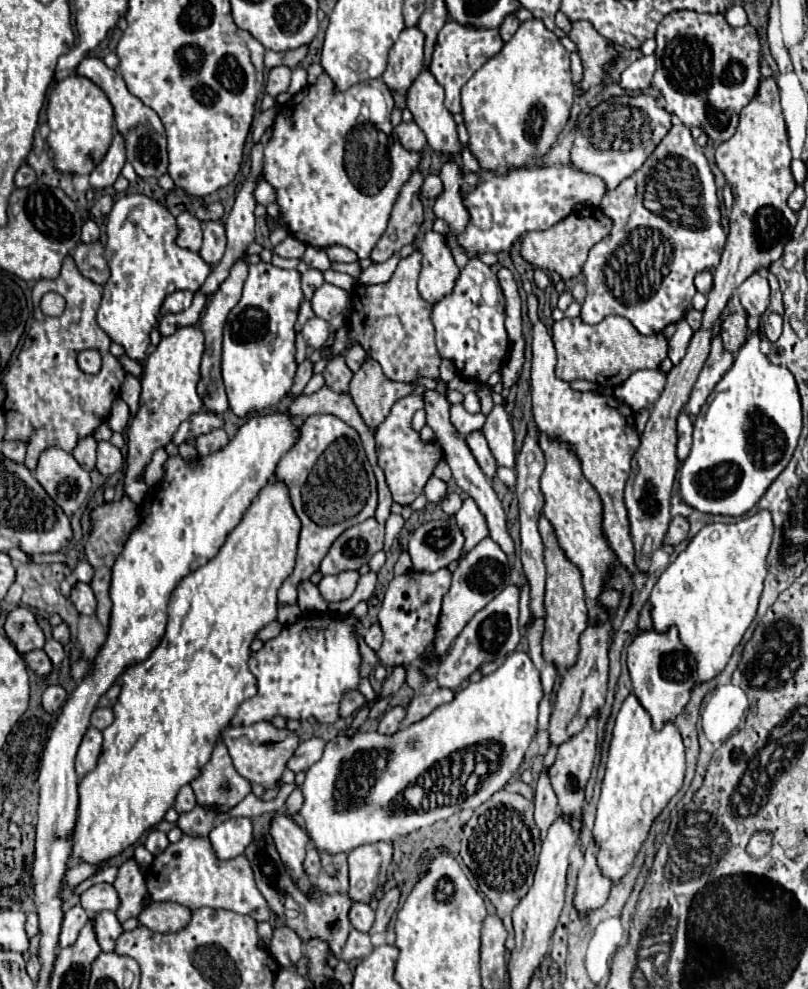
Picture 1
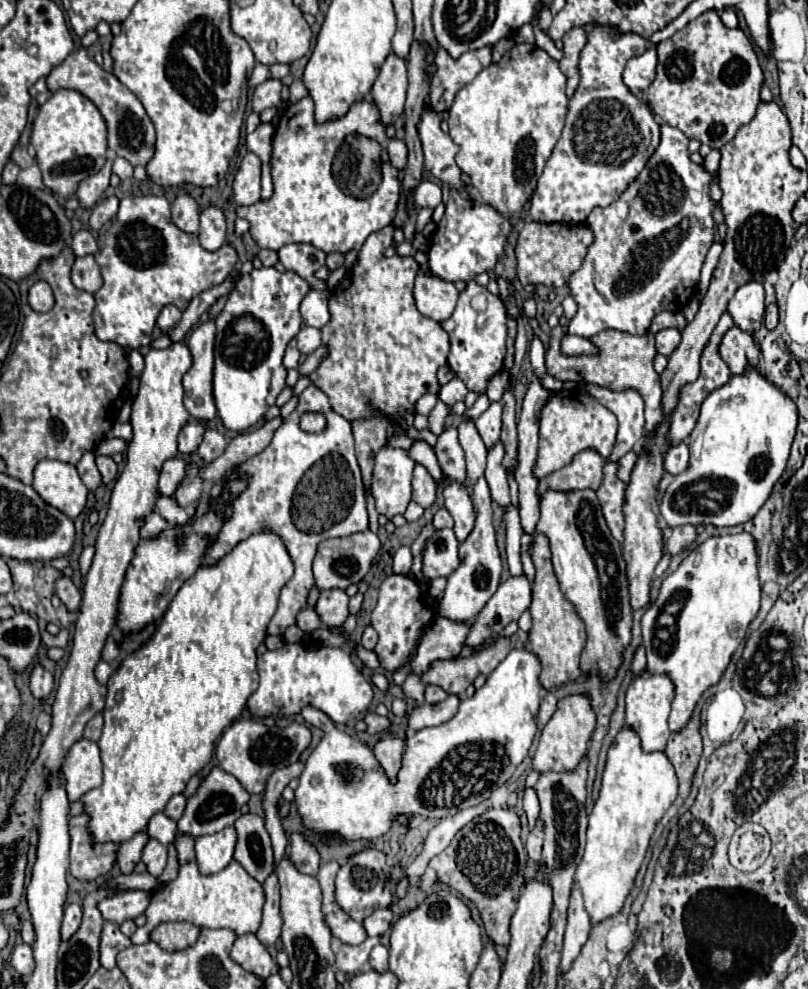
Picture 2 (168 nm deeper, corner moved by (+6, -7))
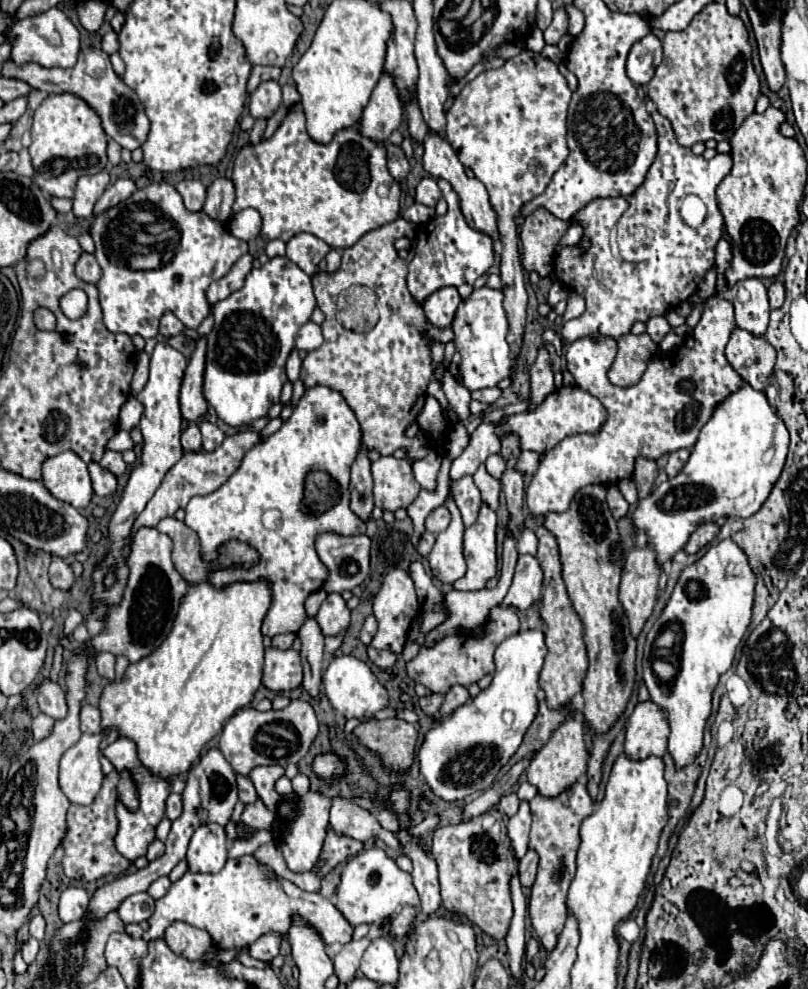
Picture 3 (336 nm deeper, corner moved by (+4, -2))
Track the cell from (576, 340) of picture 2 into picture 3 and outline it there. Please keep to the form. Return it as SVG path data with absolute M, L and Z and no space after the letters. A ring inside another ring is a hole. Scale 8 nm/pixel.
M713 295L711 299L705 301L705 309L701 315L701 321L695 325L693 335L687 337L683 341L683 345L679 349L675 349L675 353L667 353L663 357L655 357L653 361L667 361L667 375L657 369L657 367L649 367L643 375L643 379L633 385L633 387L615 387L609 383L607 379L607 367L601 367L601 361L613 361L615 353L617 353L617 341L613 337L583 337L577 339L575 343L567 345L567 369L571 371L571 375L575 377L575 383L589 391L591 395L595 395L607 409L609 417L605 421L605 425L601 427L599 433L581 433L581 435L571 435L565 437L553 451L549 451L537 473L533 475L533 481L529 483L527 491L525 491L525 499L527 499L527 507L531 509L533 515L547 515L549 511L565 511L573 499L573 495L583 489L585 485L611 485L617 483L623 477L631 477L633 473L633 463L635 457L643 455L649 459L659 459L661 455L667 455L671 451L677 449L691 449L693 443L697 441L699 429L709 421L713 407L723 401L729 393L737 391L743 383L743 379L739 377L739 373L727 363L725 359L725 345L729 341L731 331L735 329L735 313L733 313L733 303L727 301L725 297Z

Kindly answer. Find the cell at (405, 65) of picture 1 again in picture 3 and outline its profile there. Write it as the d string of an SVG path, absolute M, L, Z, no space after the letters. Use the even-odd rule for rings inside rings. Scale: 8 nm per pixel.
M383 71L377 87L371 93L367 107L361 117L361 133L375 141L385 141L391 131L395 131L403 121L403 99L399 87L395 87L395 77Z

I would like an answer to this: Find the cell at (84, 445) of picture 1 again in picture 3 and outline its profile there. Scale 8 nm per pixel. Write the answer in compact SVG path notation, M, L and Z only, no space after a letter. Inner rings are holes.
M91 461L89 463L89 475L91 475L93 491L97 495L111 495L111 493L115 493L117 479L115 479L115 475L111 475L111 471L103 471L103 467L99 467L99 463Z

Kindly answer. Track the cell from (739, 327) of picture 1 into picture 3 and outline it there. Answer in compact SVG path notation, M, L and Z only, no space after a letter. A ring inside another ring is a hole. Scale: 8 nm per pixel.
M737 327L731 333L725 355L743 381L757 391L765 391L775 365L775 349L763 337L755 337Z

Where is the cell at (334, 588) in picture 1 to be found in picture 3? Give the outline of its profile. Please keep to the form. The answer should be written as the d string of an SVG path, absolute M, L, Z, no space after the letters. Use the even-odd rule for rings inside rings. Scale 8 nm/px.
M329 593L315 619L317 619L323 635L337 635L341 629L345 629L349 625L351 611L347 609L345 599L339 593Z

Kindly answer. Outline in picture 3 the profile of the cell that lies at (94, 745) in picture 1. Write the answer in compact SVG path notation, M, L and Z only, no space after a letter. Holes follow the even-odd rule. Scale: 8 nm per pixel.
M81 735L81 739L61 757L59 787L71 803L89 805L103 783L99 763L101 735Z

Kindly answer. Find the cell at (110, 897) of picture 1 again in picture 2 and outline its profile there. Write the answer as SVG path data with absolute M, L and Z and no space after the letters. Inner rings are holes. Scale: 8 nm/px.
M145 890L115 892L109 900L101 902L101 914L113 924L123 924L125 920L135 920L145 914L151 894Z

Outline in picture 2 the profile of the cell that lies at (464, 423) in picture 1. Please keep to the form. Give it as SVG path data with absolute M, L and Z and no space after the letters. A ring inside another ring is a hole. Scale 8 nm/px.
M463 420L459 424L459 442L467 454L467 478L465 478L465 486L473 488L475 482L483 476L485 472L485 456L487 456L487 448L475 428L475 424L471 420Z

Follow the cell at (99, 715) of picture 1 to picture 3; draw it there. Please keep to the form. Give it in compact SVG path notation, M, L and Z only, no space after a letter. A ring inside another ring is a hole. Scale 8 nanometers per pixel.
M83 705L81 707L81 731L83 733L89 733L89 735L97 735L101 733L101 715L99 715L99 709L93 707L93 705Z

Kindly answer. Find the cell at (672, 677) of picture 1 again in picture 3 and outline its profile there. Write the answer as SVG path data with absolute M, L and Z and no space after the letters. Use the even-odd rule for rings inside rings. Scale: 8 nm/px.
M643 701L637 703L635 711L627 723L625 737L625 753L631 759L645 759L649 755L663 755L667 751L669 737L667 711L663 707L655 707L655 703Z

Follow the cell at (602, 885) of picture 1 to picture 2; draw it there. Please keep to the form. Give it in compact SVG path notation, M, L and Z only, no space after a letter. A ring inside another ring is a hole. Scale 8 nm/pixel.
M573 886L563 956L561 956L561 966L559 966L561 972L567 972L571 968L573 960L579 956L587 938L589 938L589 914L585 912L585 906L581 904L581 892L577 892L577 886Z

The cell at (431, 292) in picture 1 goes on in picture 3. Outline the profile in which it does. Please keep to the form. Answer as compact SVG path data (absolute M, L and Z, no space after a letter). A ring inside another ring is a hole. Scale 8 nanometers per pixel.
M441 287L423 301L423 311L429 323L435 327L451 327L459 301L461 297L457 293L457 287Z

